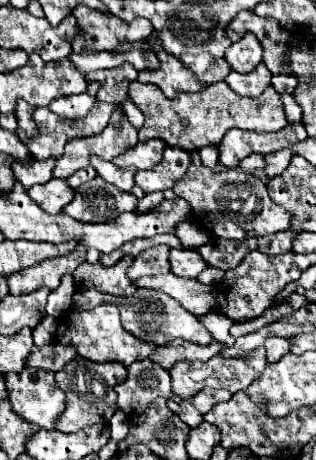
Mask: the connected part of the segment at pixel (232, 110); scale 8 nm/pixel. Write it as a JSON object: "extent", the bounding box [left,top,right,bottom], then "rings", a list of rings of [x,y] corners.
{"extent":[128,81,288,151],"rings":[[[134,81],[128,91],[132,103],[138,105],[146,115],[144,127],[138,131],[138,139],[148,141],[156,137],[162,139],[166,145],[184,151],[198,151],[200,147],[206,145],[218,145],[228,129],[270,133],[270,131],[280,131],[288,125],[282,99],[274,87],[268,87],[258,99],[250,99],[234,93],[230,85],[226,85],[224,81],[206,85],[198,93],[178,93],[174,101],[170,101],[156,85],[146,85],[140,81]]]}

